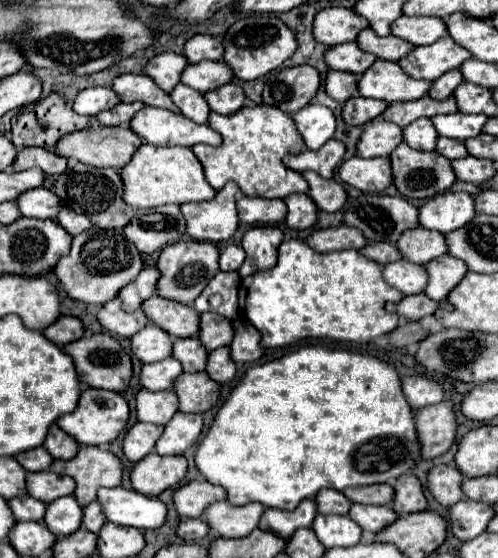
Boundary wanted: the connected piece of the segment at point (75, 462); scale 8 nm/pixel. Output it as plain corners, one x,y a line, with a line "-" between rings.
80,446
72,460
54,460
50,466
56,474
68,474
76,482
74,498
84,508
96,500
96,490
102,486
120,486
122,464
120,460
100,446

